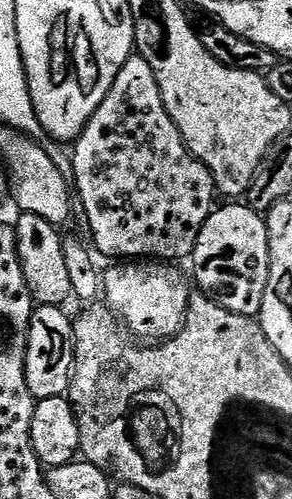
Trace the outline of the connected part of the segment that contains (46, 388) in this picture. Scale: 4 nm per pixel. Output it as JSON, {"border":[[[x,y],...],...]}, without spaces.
{"border":[[[37,306],[32,313],[30,333],[28,334],[28,348],[26,349],[26,385],[37,401],[46,397],[67,396],[68,386],[72,380],[72,366],[76,363],[76,329],[73,316],[64,312],[63,306]]]}

